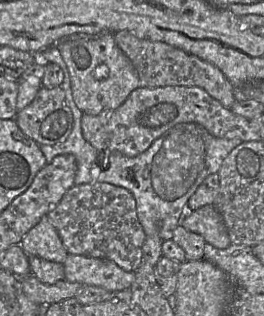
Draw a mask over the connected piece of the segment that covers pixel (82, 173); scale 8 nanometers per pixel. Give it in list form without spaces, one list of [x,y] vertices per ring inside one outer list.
[[[74,100],[68,101],[73,116],[73,127],[67,139],[56,145],[39,145],[46,162],[61,154],[72,154],[77,163],[74,184],[103,182],[127,189],[136,201],[137,218],[146,236],[170,239],[173,230],[187,213],[187,202],[202,182],[211,174],[218,174],[229,153],[243,141],[212,136],[196,123],[181,123],[166,131],[151,146],[135,157],[126,157],[118,151],[104,150],[102,167],[98,163],[98,151],[82,134],[83,112]]]

